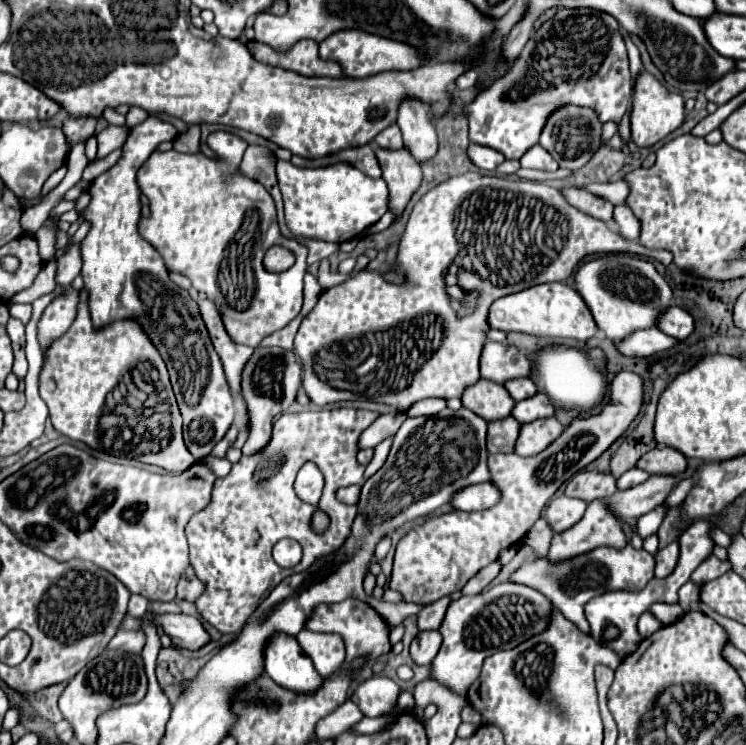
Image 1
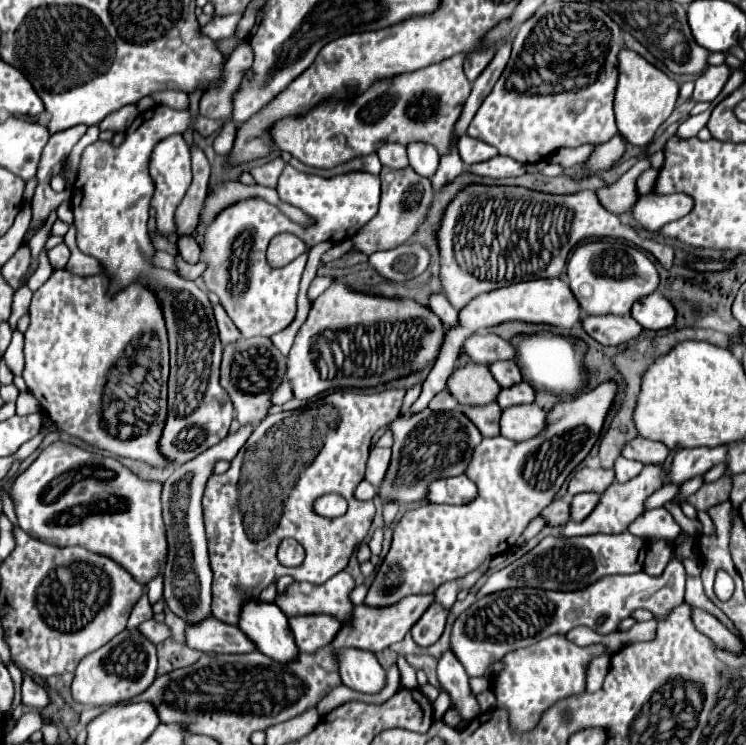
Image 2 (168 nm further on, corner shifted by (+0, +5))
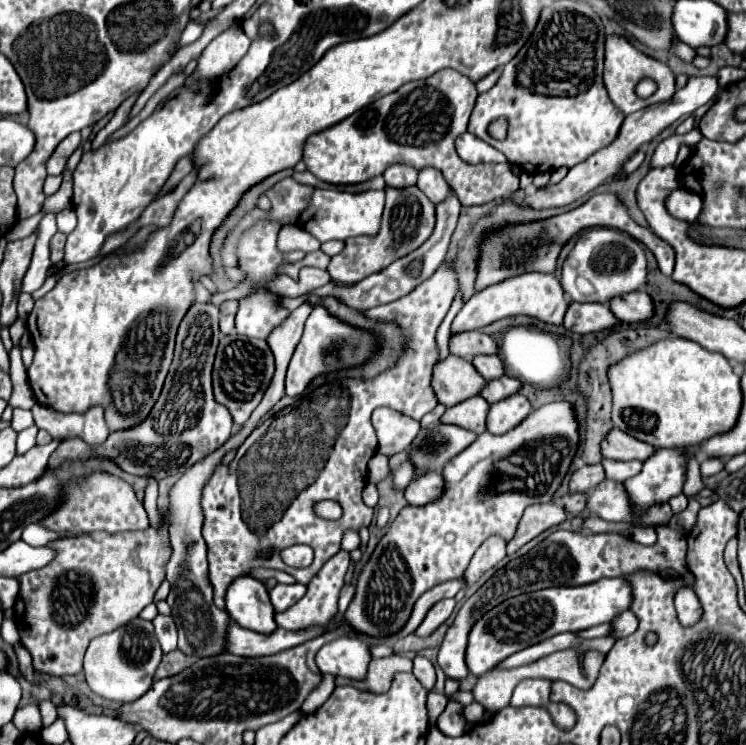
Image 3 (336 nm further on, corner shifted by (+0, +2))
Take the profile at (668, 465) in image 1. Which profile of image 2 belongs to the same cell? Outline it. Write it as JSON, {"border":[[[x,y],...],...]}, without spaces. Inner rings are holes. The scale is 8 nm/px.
{"border":[[[637,437],[629,445],[625,445],[621,455],[627,459],[641,461],[643,465],[663,465],[667,455],[669,455],[669,449],[663,443],[655,443],[651,439]]]}

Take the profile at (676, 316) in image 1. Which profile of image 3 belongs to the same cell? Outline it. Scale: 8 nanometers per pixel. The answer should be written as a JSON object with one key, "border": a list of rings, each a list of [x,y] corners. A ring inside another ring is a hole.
{"border":[[[635,290],[617,298],[609,300],[609,310],[615,314],[617,320],[633,324],[651,318],[653,314],[653,300],[649,298],[647,292]]]}

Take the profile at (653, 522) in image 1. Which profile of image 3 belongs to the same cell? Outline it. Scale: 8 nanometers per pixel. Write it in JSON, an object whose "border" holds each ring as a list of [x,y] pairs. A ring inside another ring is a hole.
{"border":[[[705,458],[701,462],[701,474],[703,476],[713,476],[717,472],[721,472],[725,468],[725,462],[721,462],[719,458]]]}

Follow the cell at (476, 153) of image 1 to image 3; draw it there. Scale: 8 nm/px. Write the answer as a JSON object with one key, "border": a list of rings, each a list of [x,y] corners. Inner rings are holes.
{"border":[[[469,132],[461,134],[455,142],[457,154],[467,162],[467,164],[479,164],[479,162],[507,162],[503,152],[495,150],[487,142],[479,140],[477,136],[471,136]]]}

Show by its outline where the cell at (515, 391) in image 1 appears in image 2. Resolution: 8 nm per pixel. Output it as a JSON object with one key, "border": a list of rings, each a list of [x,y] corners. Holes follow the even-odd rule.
{"border":[[[497,361],[497,363],[489,365],[489,371],[493,373],[493,377],[497,379],[497,383],[501,387],[511,387],[511,385],[517,385],[523,381],[515,361]]]}

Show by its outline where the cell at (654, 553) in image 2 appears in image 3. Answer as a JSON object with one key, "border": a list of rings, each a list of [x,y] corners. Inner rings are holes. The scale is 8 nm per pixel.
{"border":[[[681,588],[675,594],[675,608],[679,614],[679,622],[683,622],[683,626],[695,624],[695,620],[699,620],[699,616],[701,616],[699,600],[689,588]]]}

